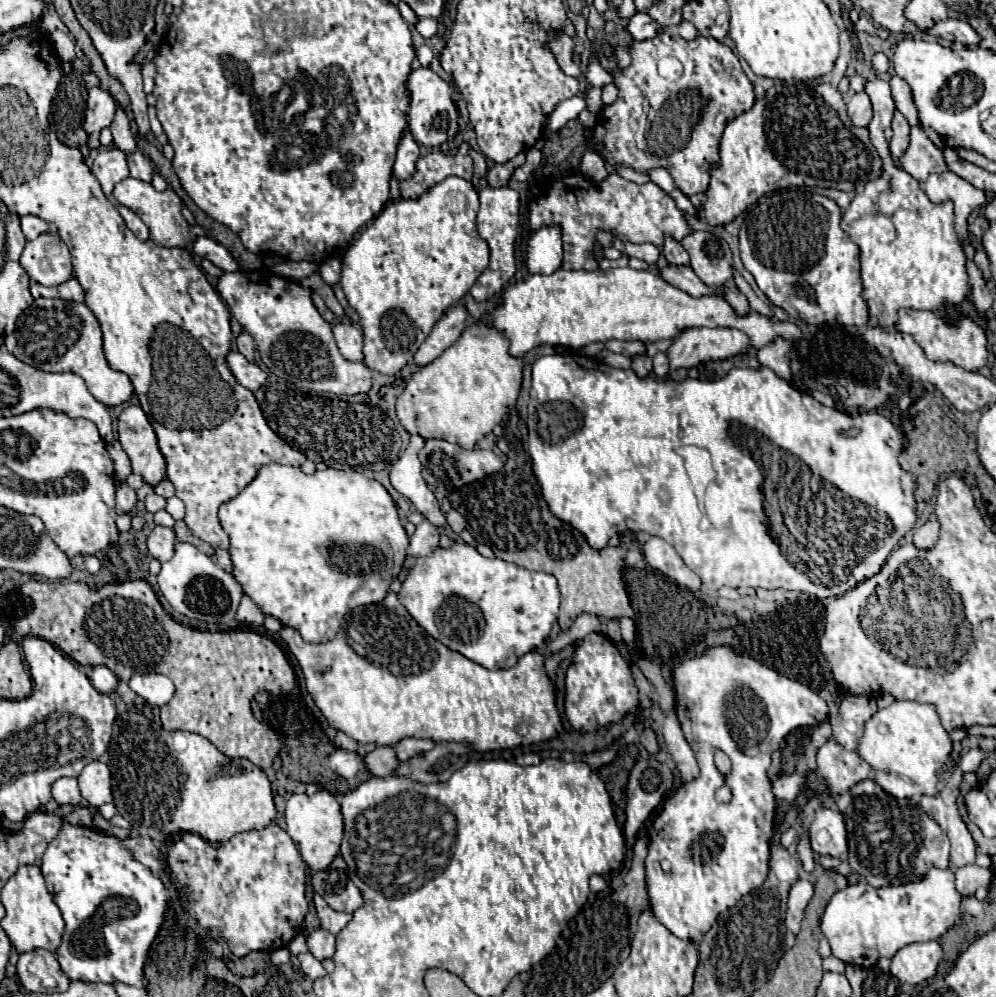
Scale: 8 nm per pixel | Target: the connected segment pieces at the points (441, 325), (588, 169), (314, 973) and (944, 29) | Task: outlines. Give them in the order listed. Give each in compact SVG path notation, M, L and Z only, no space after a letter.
M462 306L448 308L446 314L434 324L432 332L422 342L418 352L414 354L414 364L426 366L426 364L434 362L446 348L450 348L462 334L462 330L466 326L466 318L468 318L466 308L462 308Z
M584 152L580 162L580 172L586 180L594 180L594 182L602 182L608 176L602 156L596 152Z
M304 952L304 954L298 954L298 962L300 962L300 968L306 976L310 976L312 980L316 978L322 978L326 974L326 970L322 968L322 962L316 960L310 952Z
M956 16L934 24L934 36L950 40L954 44L964 44L964 46L976 46L980 42L980 36L972 30L972 26L966 20Z

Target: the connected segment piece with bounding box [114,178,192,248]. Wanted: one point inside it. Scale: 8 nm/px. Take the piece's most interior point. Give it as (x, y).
(161, 211)

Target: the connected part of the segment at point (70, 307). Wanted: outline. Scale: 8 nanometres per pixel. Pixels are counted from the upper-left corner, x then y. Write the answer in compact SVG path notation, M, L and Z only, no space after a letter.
M38 298L16 320L14 336L14 356L18 360L44 372L72 372L82 376L90 394L106 406L120 406L134 392L130 378L108 366L102 352L100 324L86 304L66 302L60 298Z

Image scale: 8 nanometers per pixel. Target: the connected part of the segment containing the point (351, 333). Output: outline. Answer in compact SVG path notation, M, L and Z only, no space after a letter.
M332 324L332 332L338 344L338 350L348 360L362 360L362 330L356 324Z

